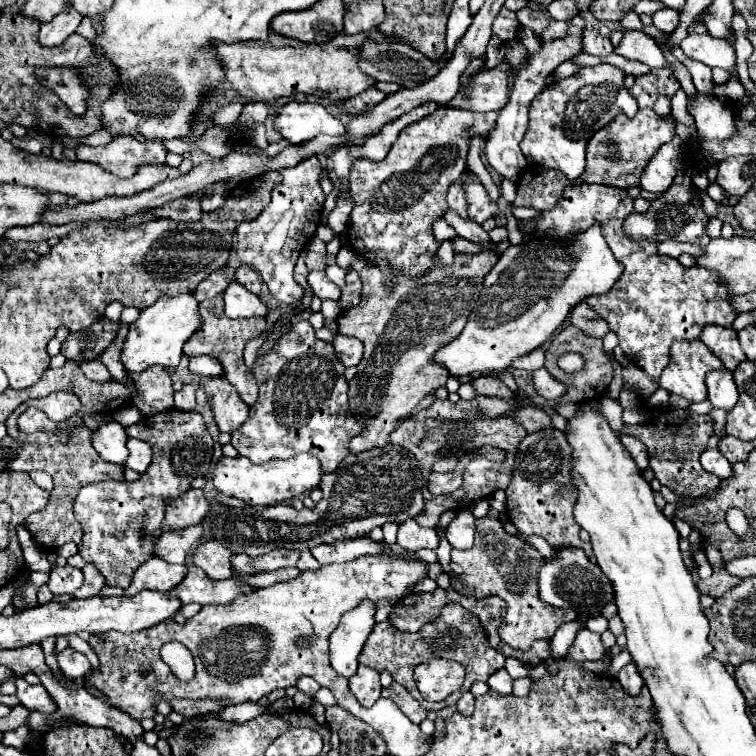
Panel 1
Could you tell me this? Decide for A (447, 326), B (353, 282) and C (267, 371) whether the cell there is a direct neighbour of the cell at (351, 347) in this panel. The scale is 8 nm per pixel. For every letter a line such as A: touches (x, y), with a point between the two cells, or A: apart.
A: touches (359, 340)
B: apart
C: touches (337, 355)

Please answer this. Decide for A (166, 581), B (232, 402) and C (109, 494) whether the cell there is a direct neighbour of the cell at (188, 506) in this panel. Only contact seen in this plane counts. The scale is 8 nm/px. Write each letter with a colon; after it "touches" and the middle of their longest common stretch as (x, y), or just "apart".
A: apart
B: apart
C: touches (166, 504)

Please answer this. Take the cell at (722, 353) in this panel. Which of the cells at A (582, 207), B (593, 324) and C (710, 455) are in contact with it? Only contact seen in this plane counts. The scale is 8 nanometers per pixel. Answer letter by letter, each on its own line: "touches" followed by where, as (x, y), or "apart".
A: touches (712, 323)
B: apart
C: apart

